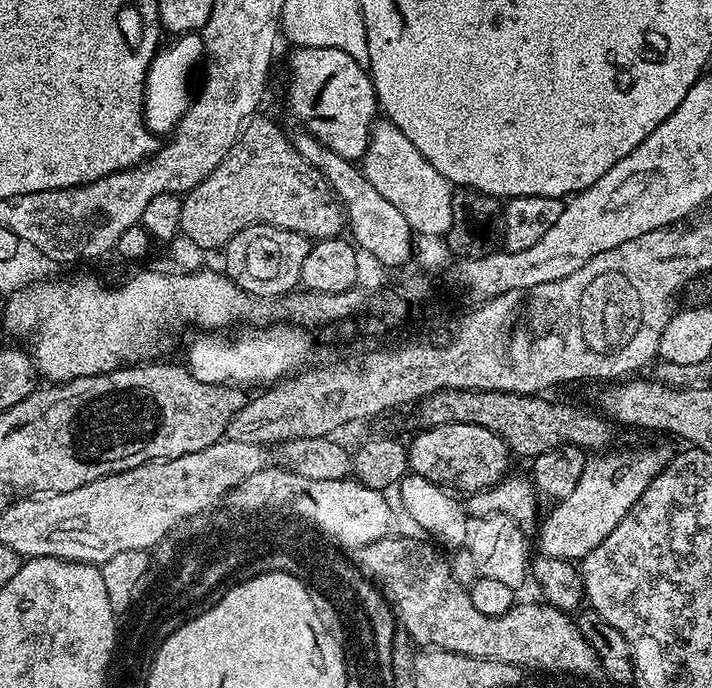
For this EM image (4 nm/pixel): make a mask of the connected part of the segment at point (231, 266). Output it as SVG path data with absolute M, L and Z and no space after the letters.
M269 224L246 226L246 230L238 230L238 234L224 245L222 271L236 285L257 298L280 296L283 292L292 294L301 287L302 262L306 262L306 254L310 254L312 246L313 241L294 230Z

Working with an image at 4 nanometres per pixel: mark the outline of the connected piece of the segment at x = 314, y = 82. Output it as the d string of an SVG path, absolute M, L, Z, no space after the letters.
M296 48L288 60L288 108L296 120L301 120L303 131L318 138L325 148L342 154L342 158L353 162L363 161L372 129L377 123L378 101L372 85L372 77L365 65L354 62L350 54L333 48Z

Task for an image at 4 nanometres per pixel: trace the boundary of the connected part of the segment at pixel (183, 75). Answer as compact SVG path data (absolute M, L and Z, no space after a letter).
M181 33L170 46L157 51L148 67L144 88L144 124L155 136L169 135L176 129L194 99L192 78L205 61L204 40L199 33Z

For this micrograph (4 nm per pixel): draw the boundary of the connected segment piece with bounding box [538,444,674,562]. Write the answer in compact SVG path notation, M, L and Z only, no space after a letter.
M660 444L657 448L620 448L617 452L605 451L591 457L578 478L578 486L556 508L540 526L539 555L579 562L584 559L594 546L602 542L626 518L630 506L642 498L646 486L668 465L672 459L673 449Z

